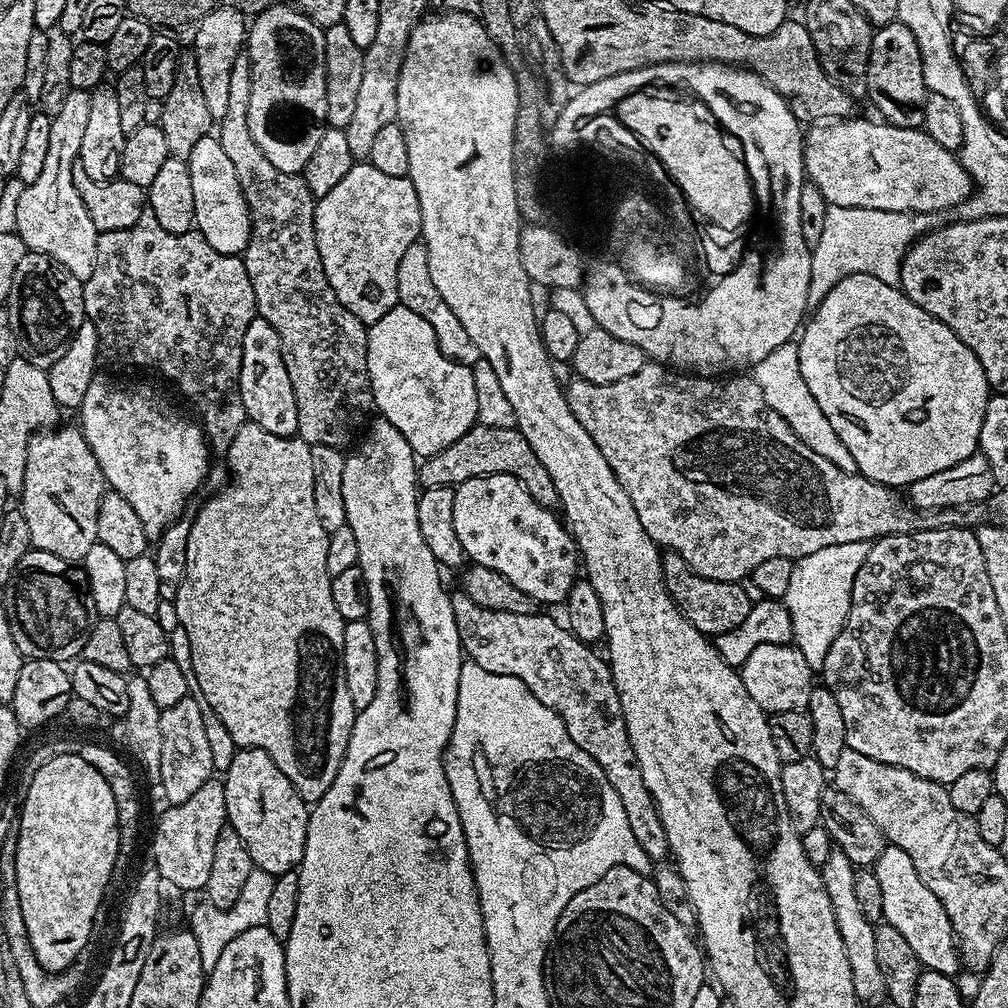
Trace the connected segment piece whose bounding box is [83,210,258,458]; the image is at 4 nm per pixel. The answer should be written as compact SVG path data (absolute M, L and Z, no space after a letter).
M146 210L138 218L138 222L134 222L134 226L130 226L126 230L110 230L97 235L94 274L90 274L90 278L83 281L83 286L84 314L98 334L101 349L105 353L109 352L112 356L125 356L126 359L133 360L134 363L141 364L144 368L157 368L166 379L173 380L180 387L181 394L196 407L195 415L203 427L209 449L215 455L217 452L220 458L227 457L234 437L246 423L242 394L240 393L242 338L246 334L246 326L250 326L250 322L258 315L254 302L254 286L250 286L250 274L246 274L243 259L240 256L218 254L218 250L214 250L214 246L210 246L210 242L206 242L206 238L202 238L195 230L182 234L170 234L170 230L162 230L162 226L158 226L158 218L154 218L152 211Z

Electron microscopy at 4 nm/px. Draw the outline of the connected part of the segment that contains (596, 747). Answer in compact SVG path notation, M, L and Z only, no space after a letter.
M462 590L453 591L451 598L454 628L458 630L463 655L482 666L482 670L490 670L490 674L518 678L528 687L530 694L534 694L534 698L542 702L542 706L550 706L550 710L559 714L566 726L566 734L570 734L572 741L582 750L586 750L586 754L590 754L590 758L594 758L598 766L602 766L610 786L614 786L614 794L622 798L622 810L626 810L630 830L634 830L634 838L643 855L653 862L667 861L670 853L666 830L662 826L650 790L646 790L646 782L642 778L634 746L628 737L618 690L612 680L612 669L609 668L607 659L601 653L599 656L595 647L574 638L574 634L552 616L543 616L539 611L534 614L502 614L502 610L486 610L478 606L478 602L470 602L470 598Z

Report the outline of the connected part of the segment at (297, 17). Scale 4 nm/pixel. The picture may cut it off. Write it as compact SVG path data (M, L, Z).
M277 2L251 21L246 51L252 63L250 134L278 170L303 173L327 125L326 42L319 28L299 7Z

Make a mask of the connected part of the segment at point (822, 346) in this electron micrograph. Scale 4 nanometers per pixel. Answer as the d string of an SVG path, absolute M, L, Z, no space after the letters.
M850 274L839 280L830 290L830 294L826 294L826 298L822 298L822 302L815 305L810 319L803 325L798 336L798 358L802 366L802 378L806 378L810 394L814 394L818 406L822 406L822 414L826 414L830 426L834 426L834 434L838 434L846 450L850 450L850 455L856 463L856 471L860 475L884 484L887 488L904 490L922 478L930 478L930 474L950 470L950 466L958 466L958 462L977 455L982 434L982 418L986 418L990 395L986 374L976 355L960 341L954 330L950 330L950 326L922 310L922 306L910 302L910 298L906 298L906 294L901 292L897 285L882 282L870 274Z

